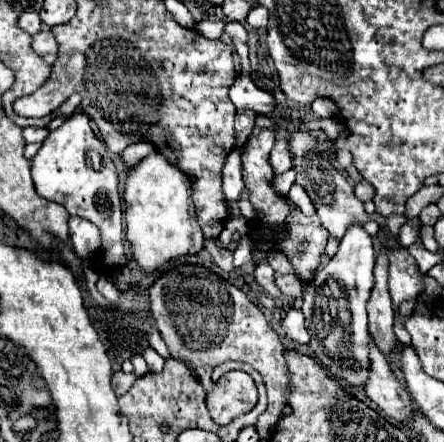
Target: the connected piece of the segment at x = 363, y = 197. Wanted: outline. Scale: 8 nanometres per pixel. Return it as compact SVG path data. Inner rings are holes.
M366 181L358 183L358 185L354 187L354 193L356 193L356 197L358 197L362 203L366 203L366 201L372 201L372 199L374 199L374 189L372 189Z

